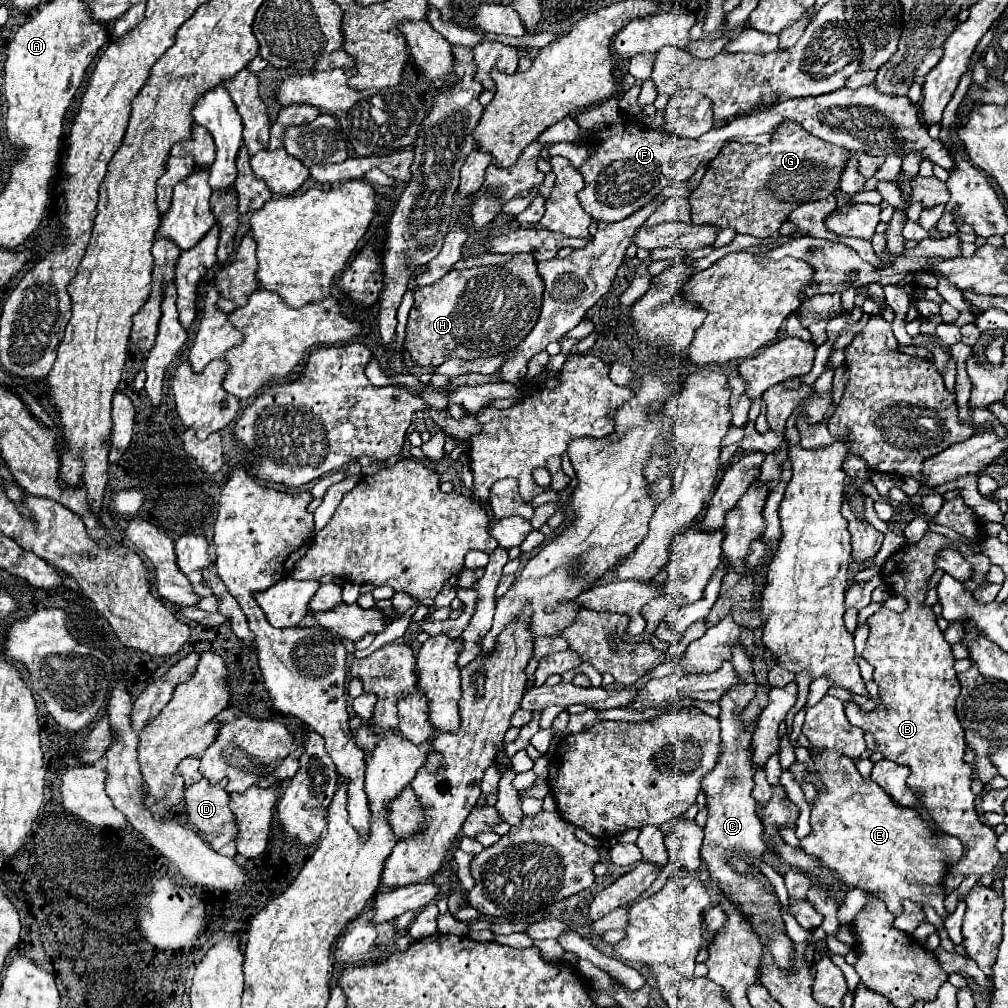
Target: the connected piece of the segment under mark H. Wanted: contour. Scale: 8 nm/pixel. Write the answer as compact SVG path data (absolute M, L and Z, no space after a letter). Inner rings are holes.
M514 255L504 265L484 265L464 271L450 271L440 281L416 287L414 305L410 309L408 327L406 327L406 343L404 349L410 353L412 361L420 367L438 367L438 363L446 359L480 359L494 357L512 351L520 345L520 341L532 331L538 321L542 307L542 291L544 281L538 273L536 259L532 255Z

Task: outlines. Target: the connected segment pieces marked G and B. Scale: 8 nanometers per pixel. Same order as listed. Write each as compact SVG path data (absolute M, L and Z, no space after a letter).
M790 121L780 123L768 145L726 143L708 163L700 185L690 193L692 223L734 229L758 239L772 237L794 207L824 199L838 189L846 157L850 151L830 147Z
M954 497L944 507L940 507L934 523L946 525L968 537L970 545L952 543L946 537L928 531L920 543L900 549L886 561L882 577L894 595L900 595L908 601L908 609L904 613L880 609L868 619L870 637L866 641L864 657L874 667L874 681L880 689L882 705L880 709L866 713L860 711L860 707L854 703L846 703L846 717L854 727L860 727L864 731L868 749L884 753L886 759L910 767L908 787L920 793L920 807L930 813L934 829L946 835L956 835L962 841L962 859L956 865L948 867L942 879L942 887L946 889L946 893L950 893L964 881L966 875L990 873L998 865L1000 853L994 847L994 831L978 819L978 813L974 809L974 793L970 791L972 769L962 761L966 743L962 725L958 723L954 711L954 701L960 693L960 683L952 667L954 655L950 643L944 639L940 627L936 625L932 607L922 605L922 601L926 599L924 589L934 573L934 559L940 549L956 545L956 549L962 551L964 559L974 567L974 579L978 585L986 583L990 561L986 559L986 555L974 553L974 547L982 543L982 533L978 519L974 519L974 513L964 507L964 501L960 497Z

